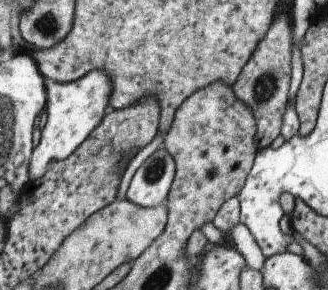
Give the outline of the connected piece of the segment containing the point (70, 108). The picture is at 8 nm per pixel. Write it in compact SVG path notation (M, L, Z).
M94 69L81 76L78 80L59 83L53 80L45 81L46 91L46 124L41 130L38 145L33 148L29 163L29 178L35 183L56 161L68 158L83 140L91 135L109 111L109 96L113 84L104 69Z

